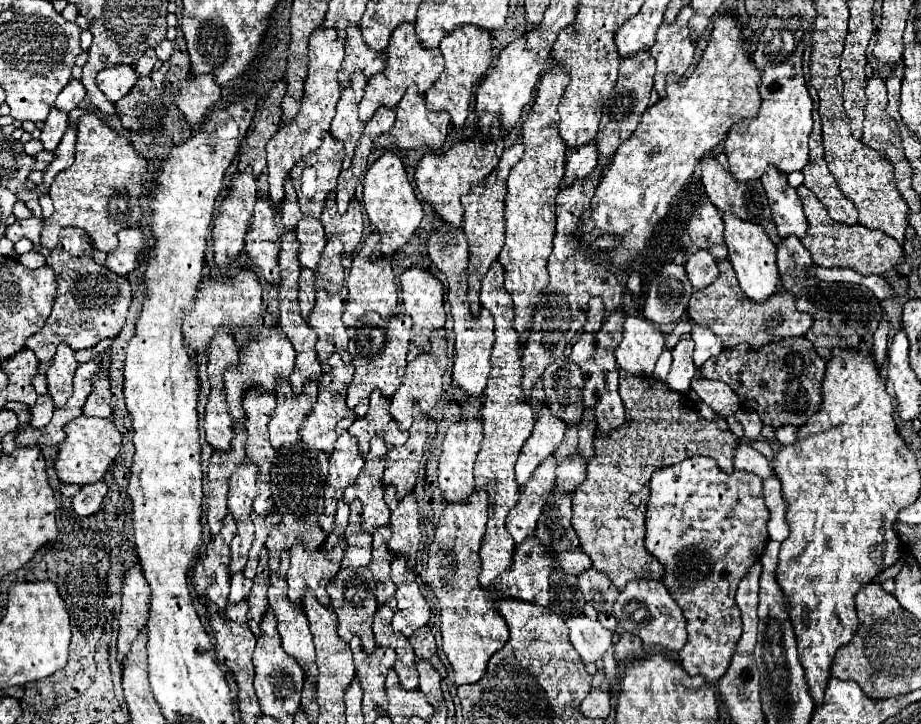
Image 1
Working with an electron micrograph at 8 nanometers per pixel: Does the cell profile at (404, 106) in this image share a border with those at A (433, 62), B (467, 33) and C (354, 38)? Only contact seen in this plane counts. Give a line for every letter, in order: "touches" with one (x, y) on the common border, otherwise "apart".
A: touches (405, 92)
B: touches (437, 111)
C: apart

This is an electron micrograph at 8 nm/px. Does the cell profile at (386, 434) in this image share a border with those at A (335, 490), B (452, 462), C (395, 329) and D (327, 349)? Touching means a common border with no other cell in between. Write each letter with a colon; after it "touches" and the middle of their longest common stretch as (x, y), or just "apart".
A: touches (355, 439)
B: apart
C: touches (369, 398)
D: apart

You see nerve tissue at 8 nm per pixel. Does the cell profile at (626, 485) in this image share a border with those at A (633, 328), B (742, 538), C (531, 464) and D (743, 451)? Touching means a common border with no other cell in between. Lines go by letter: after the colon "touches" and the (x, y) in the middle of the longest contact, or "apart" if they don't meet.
A: touches (636, 375)
B: touches (649, 496)
C: apart
D: touches (733, 455)

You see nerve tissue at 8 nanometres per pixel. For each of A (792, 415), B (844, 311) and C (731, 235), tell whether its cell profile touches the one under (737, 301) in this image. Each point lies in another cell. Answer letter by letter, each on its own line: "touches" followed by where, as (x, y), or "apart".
A: touches (747, 345)
B: touches (798, 309)
C: touches (741, 288)

